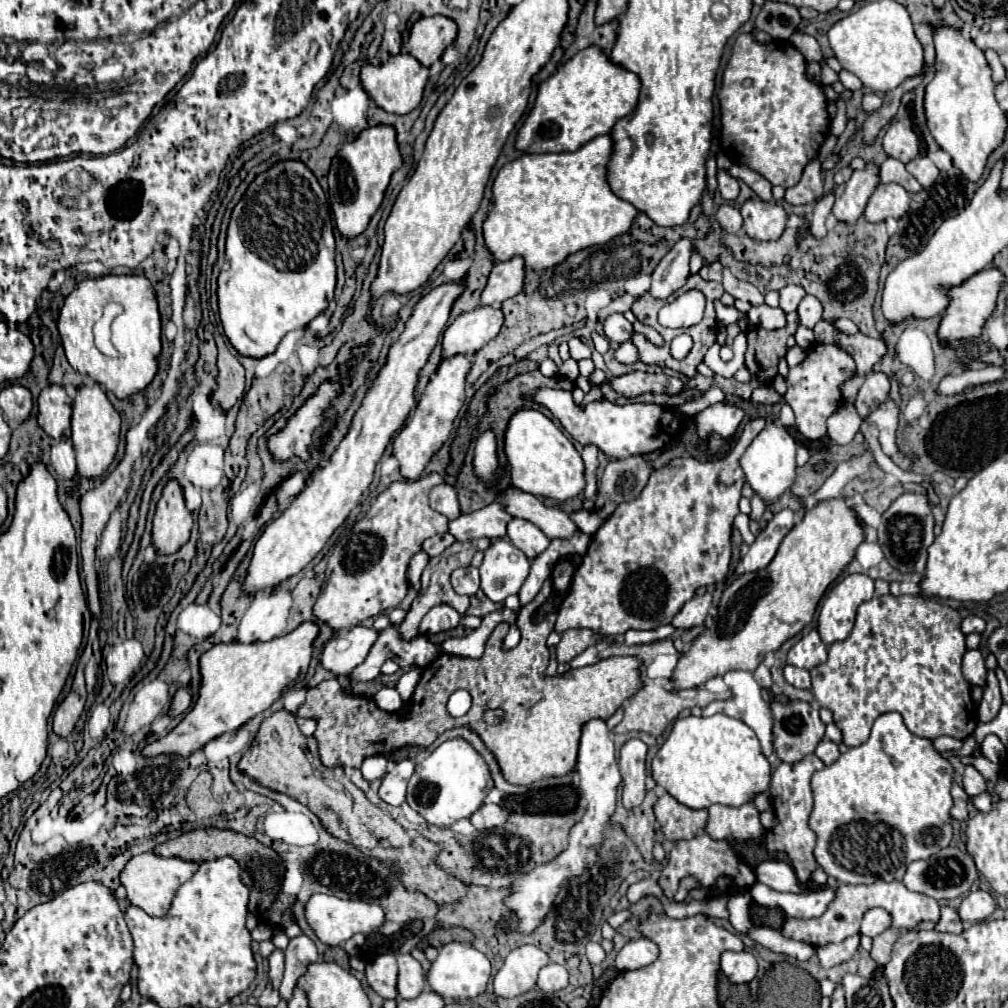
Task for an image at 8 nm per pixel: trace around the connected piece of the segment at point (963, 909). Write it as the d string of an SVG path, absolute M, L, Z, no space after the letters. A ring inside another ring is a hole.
M976 890L976 892L970 892L962 900L962 904L958 908L958 914L964 922L982 922L988 916L992 916L994 910L996 910L996 902L990 896L990 892Z

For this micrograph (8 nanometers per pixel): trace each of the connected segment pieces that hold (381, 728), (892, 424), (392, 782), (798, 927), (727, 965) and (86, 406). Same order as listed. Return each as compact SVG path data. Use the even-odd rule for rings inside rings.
M546 580L536 598L520 608L516 626L520 628L522 638L516 648L504 650L502 644L510 624L500 622L488 638L482 658L472 660L440 654L432 660L432 664L422 670L422 678L412 700L406 702L404 718L400 712L384 712L376 708L372 698L344 692L336 678L308 688L304 704L296 710L296 718L316 720L314 738L318 742L322 764L326 768L360 768L368 756L388 756L404 746L426 748L442 732L458 726L470 726L494 754L504 780L510 784L532 784L542 778L564 776L574 770L582 724L590 718L606 720L640 688L640 660L634 656L606 658L592 666L574 668L562 676L546 676L546 638L554 630L556 612L546 612L542 606L548 602L550 594L552 582ZM456 690L468 690L472 696L472 708L462 718L454 718L446 710L446 702ZM486 708L500 708L502 722L486 724Z
M888 400L888 406L886 408L878 408L874 412L868 414L870 422L874 422L880 430L880 444L882 444L882 450L886 456L890 456L900 468L904 470L910 470L912 466L912 458L910 456L902 456L898 452L898 446L896 446L896 428L898 428L898 404L894 400Z
M402 760L398 762L382 780L380 786L380 798L388 802L390 806L400 806L406 798L406 784L414 772L414 762L412 760Z
M876 880L874 884L868 886L852 886L852 884L840 884L836 888L836 896L832 904L826 908L826 912L820 918L810 918L810 920L798 920L798 918L786 918L784 926L780 928L782 936L792 938L792 940L802 940L812 946L824 946L830 942L842 942L848 936L854 936L860 932L860 920L866 910L870 908L884 908L892 916L892 926L894 928L906 928L912 930L916 924L924 920L936 922L940 918L940 906L934 898L910 892L902 882L884 882Z
M724 952L720 956L720 968L734 984L752 982L758 974L758 962L750 952Z
M80 386L72 404L72 444L78 460L78 474L84 478L102 476L112 464L120 440L120 414L114 410L106 392L94 386Z

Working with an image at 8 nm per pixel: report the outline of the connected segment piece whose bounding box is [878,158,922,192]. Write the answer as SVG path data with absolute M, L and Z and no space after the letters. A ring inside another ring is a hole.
M886 158L880 166L878 166L878 176L882 182L896 182L900 186L904 186L908 192L920 192L922 186L920 182L904 168L904 164L896 158Z

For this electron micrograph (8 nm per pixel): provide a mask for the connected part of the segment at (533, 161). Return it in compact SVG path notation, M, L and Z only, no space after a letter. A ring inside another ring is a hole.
M596 136L594 140L590 140L588 144L584 144L580 150L576 152L560 152L560 154L522 154L520 158L504 164L492 184L492 210L488 212L488 218L484 220L484 244L488 248L488 252L492 252L492 260L496 262L504 262L504 260L510 260L512 256L520 256L524 258L524 268L526 270L546 270L546 268L552 268L556 264L560 264L566 256L582 250L582 248L588 248L588 246L594 246L594 244L604 244L608 242L610 238L614 236L620 236L620 234L626 234L630 230L630 224L634 220L634 216L638 214L638 210L630 204L630 202L624 202L620 200L618 196L612 194L608 182L606 182L606 162L610 160L610 152L612 152L612 140L610 136Z

